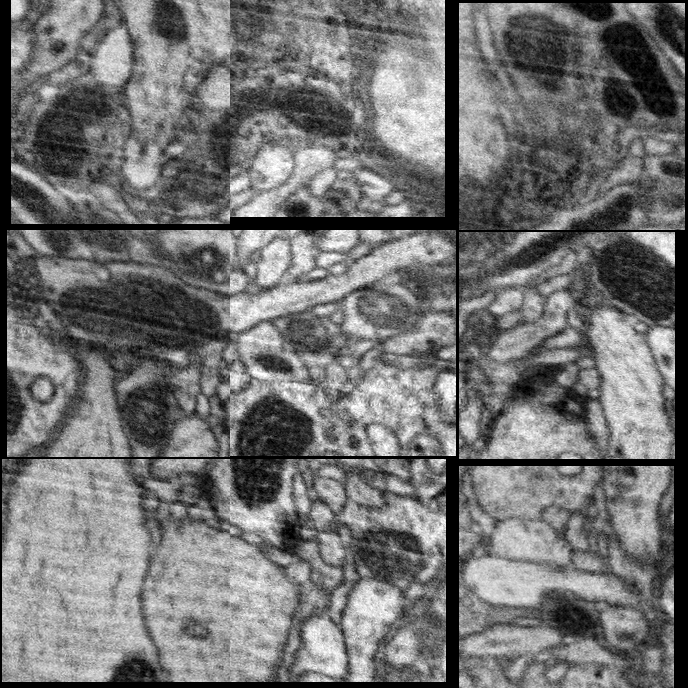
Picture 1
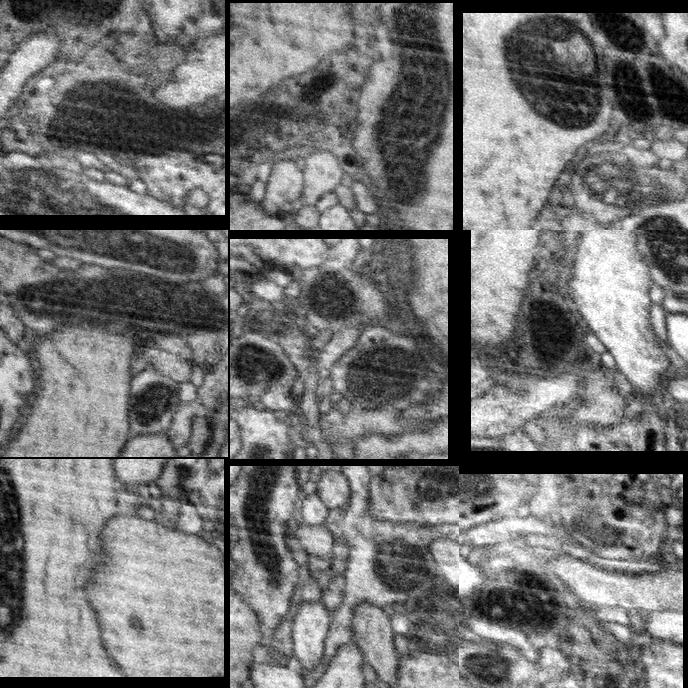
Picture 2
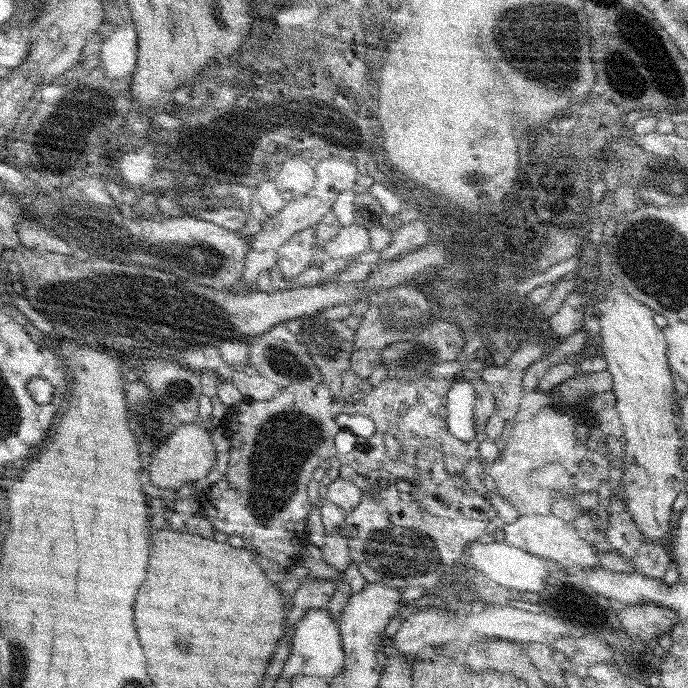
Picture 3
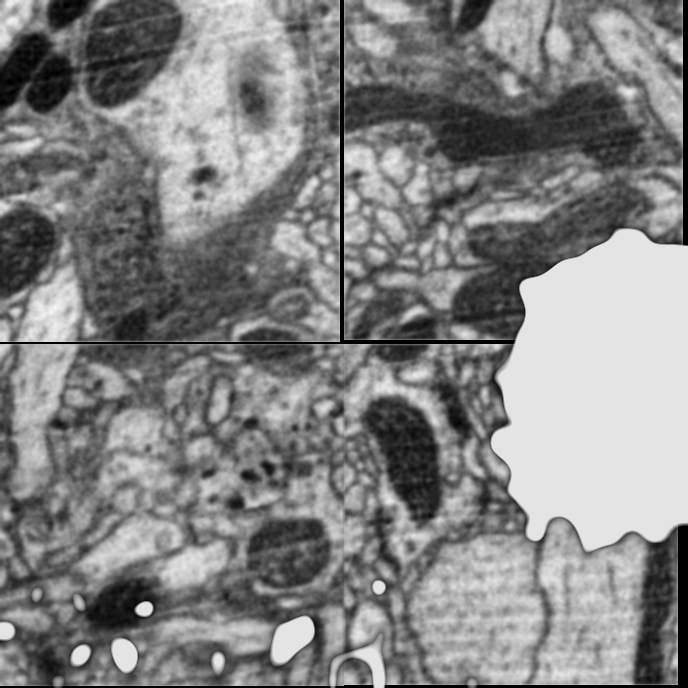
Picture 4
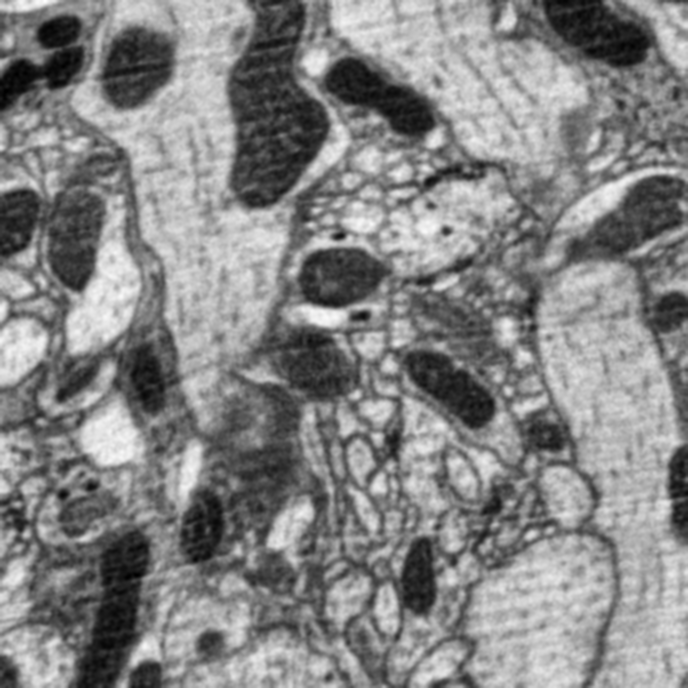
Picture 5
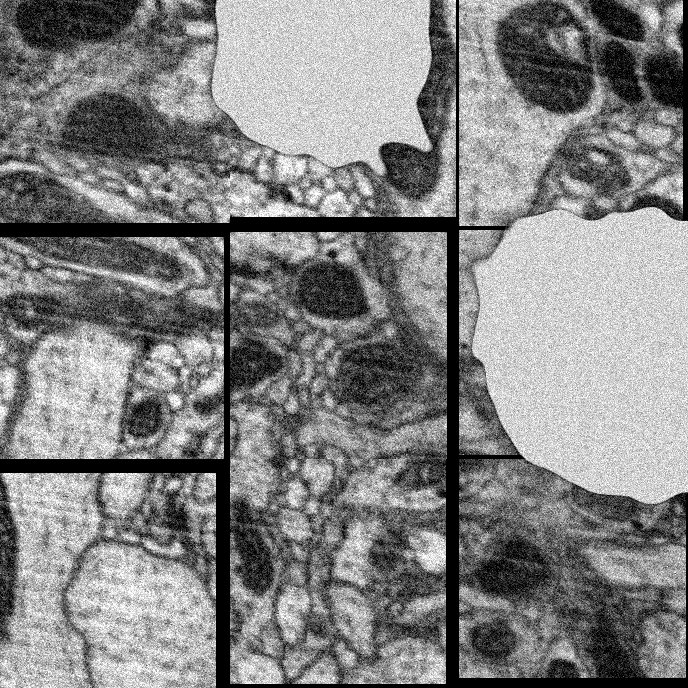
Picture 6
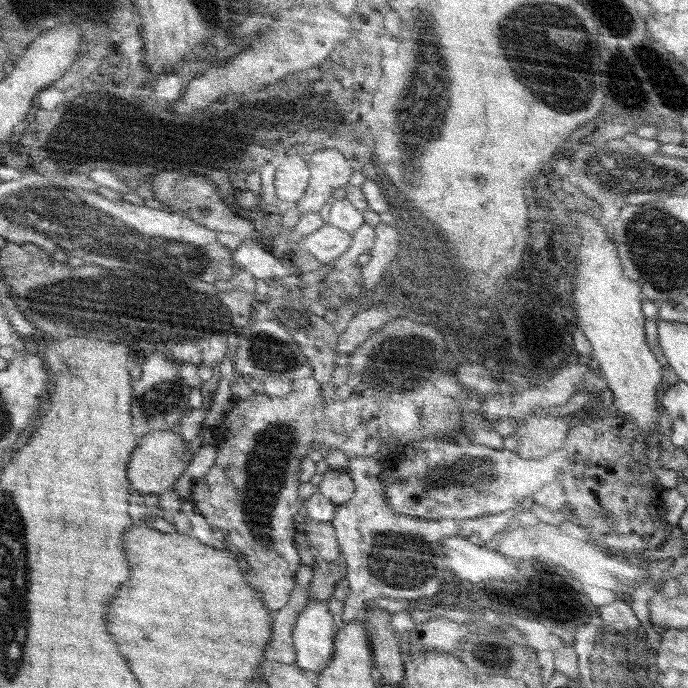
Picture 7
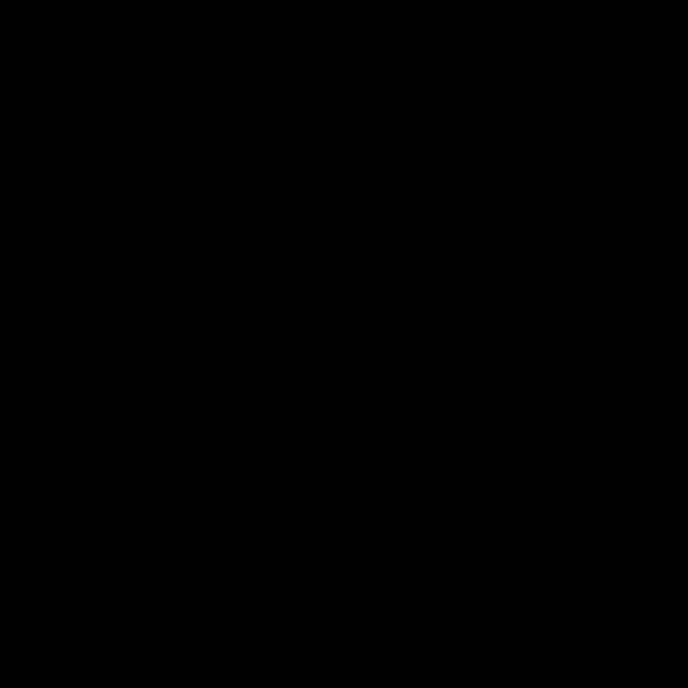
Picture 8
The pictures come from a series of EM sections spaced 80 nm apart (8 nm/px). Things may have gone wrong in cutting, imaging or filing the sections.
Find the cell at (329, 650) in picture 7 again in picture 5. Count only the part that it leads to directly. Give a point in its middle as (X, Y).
(385, 609)

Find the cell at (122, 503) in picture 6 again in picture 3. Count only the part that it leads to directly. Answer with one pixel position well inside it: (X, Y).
(189, 455)

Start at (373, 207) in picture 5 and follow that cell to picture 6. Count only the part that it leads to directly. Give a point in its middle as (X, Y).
(336, 208)

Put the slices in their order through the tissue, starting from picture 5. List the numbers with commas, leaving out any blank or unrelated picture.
5, 6, 2, 7, 4, 3, 1

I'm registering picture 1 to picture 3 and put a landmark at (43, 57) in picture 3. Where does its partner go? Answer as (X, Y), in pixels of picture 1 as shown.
(38, 56)

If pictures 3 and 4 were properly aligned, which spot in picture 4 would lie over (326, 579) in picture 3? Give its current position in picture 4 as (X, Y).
(357, 574)

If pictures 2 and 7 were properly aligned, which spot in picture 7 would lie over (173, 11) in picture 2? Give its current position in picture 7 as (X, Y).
(178, 25)

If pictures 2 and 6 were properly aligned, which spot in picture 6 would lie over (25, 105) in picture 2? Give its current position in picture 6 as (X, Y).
(30, 112)

